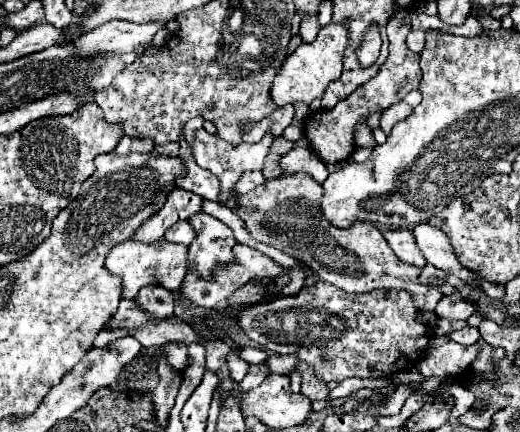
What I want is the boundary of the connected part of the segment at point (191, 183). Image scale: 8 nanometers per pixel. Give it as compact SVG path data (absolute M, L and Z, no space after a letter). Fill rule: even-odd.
M185 139L184 143L181 143L179 156L183 157L183 161L189 167L187 177L177 179L179 187L183 187L187 191L193 191L193 193L197 193L197 195L201 195L201 197L205 197L209 201L221 203L219 201L219 179L213 173L209 173L209 171L195 165L193 153Z

